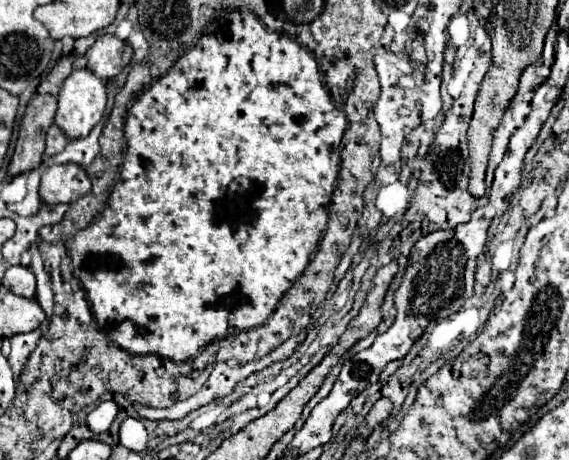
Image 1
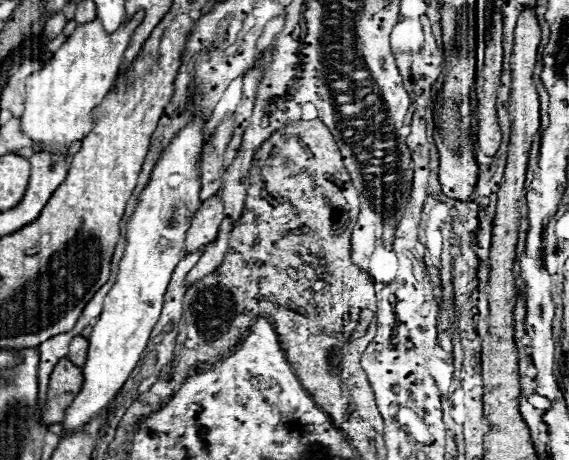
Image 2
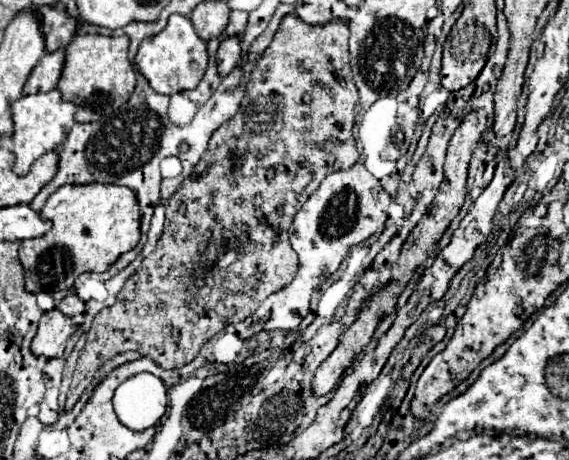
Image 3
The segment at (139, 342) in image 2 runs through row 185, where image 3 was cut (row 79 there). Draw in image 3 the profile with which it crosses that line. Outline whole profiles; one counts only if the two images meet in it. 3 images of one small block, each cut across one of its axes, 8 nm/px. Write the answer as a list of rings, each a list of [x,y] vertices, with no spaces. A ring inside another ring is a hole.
[[[172,14],[168,20],[168,26],[152,36],[146,38],[140,44],[140,50],[136,54],[136,66],[144,74],[144,78],[150,82],[150,86],[160,94],[178,94],[186,92],[198,86],[202,80],[206,68],[208,68],[208,52],[206,52],[206,40],[202,40],[192,22],[182,14]]]

